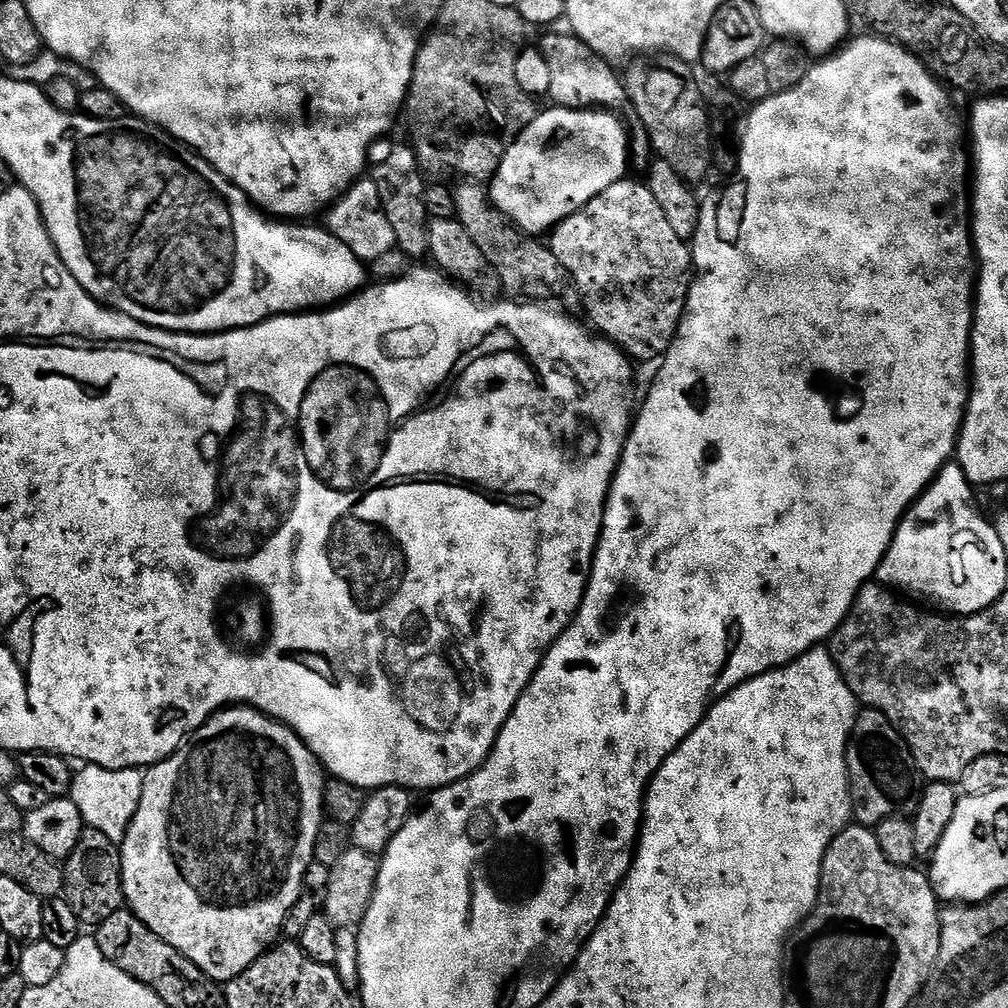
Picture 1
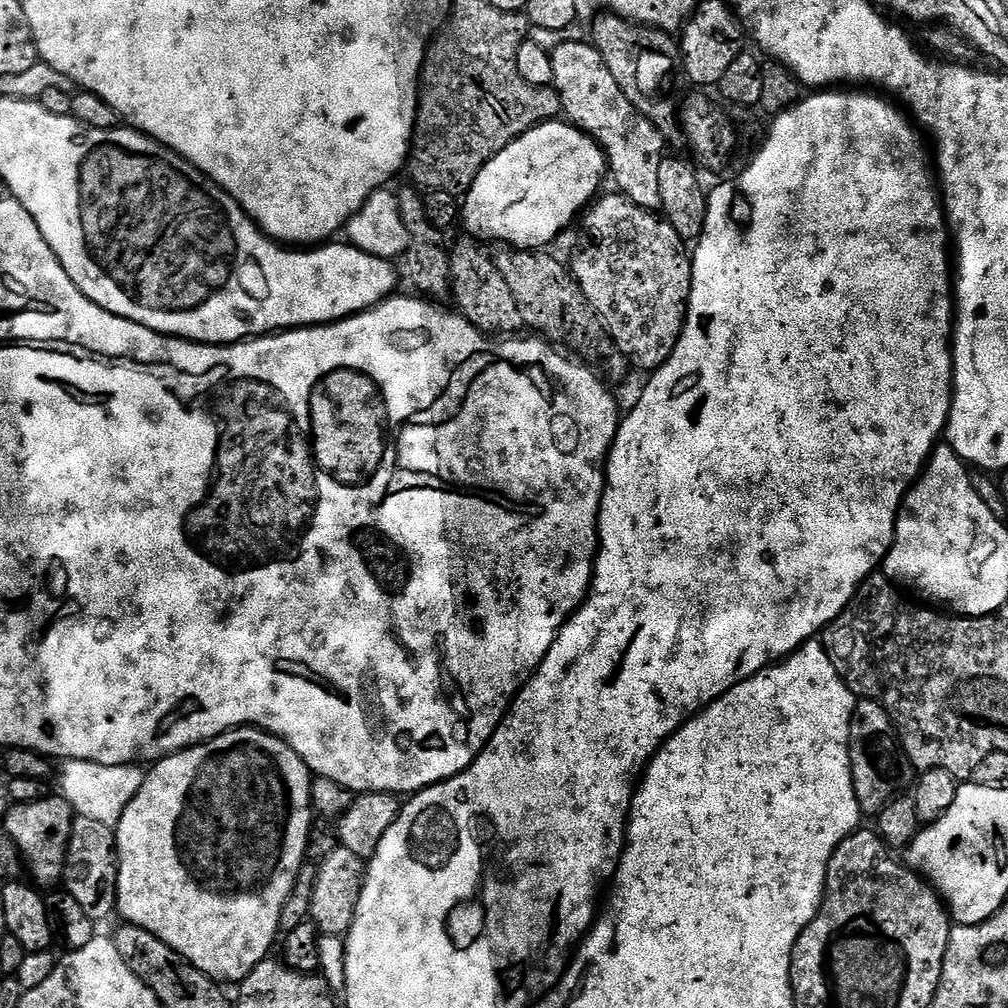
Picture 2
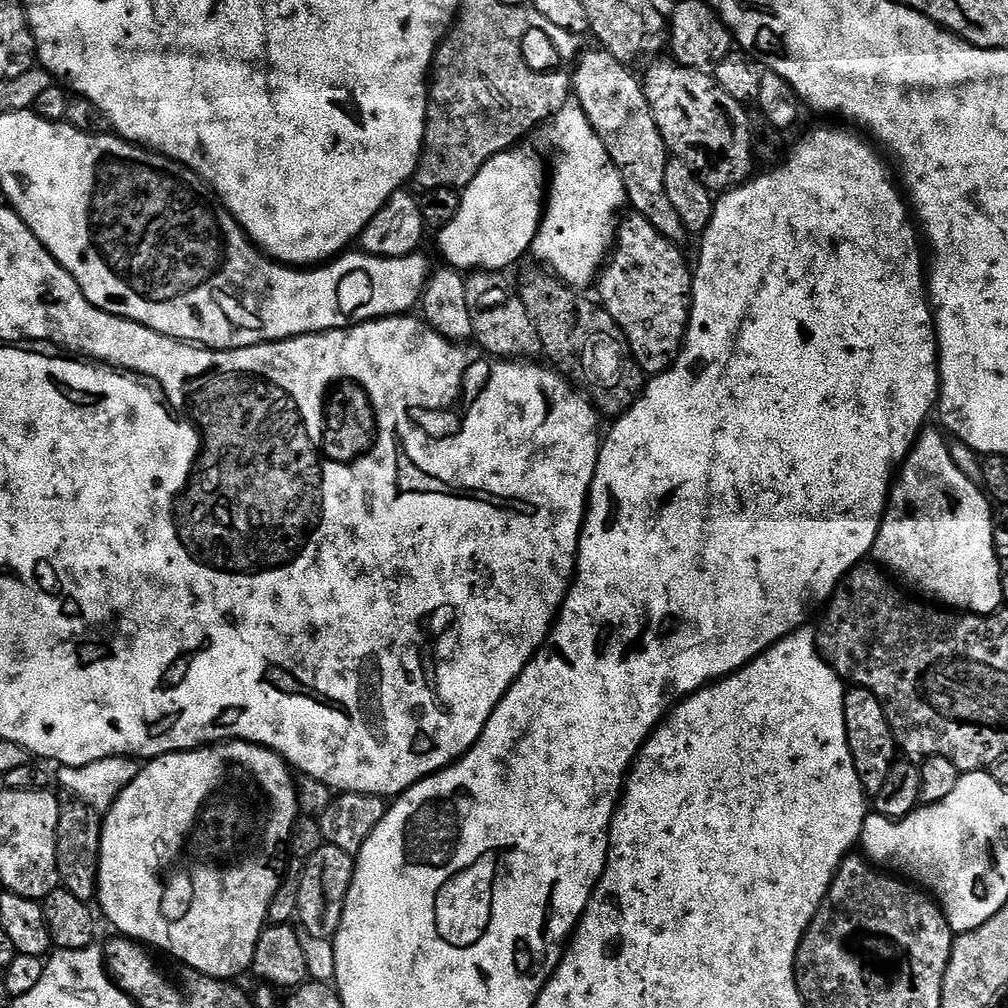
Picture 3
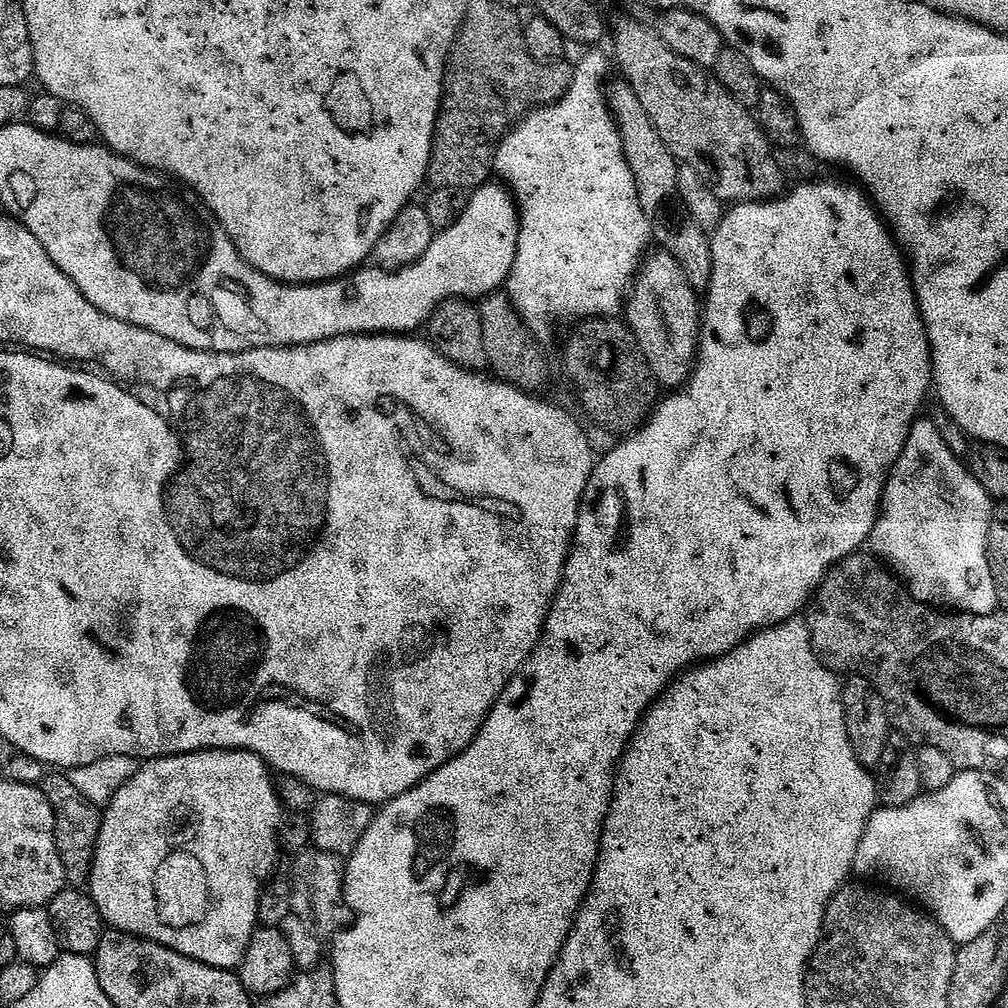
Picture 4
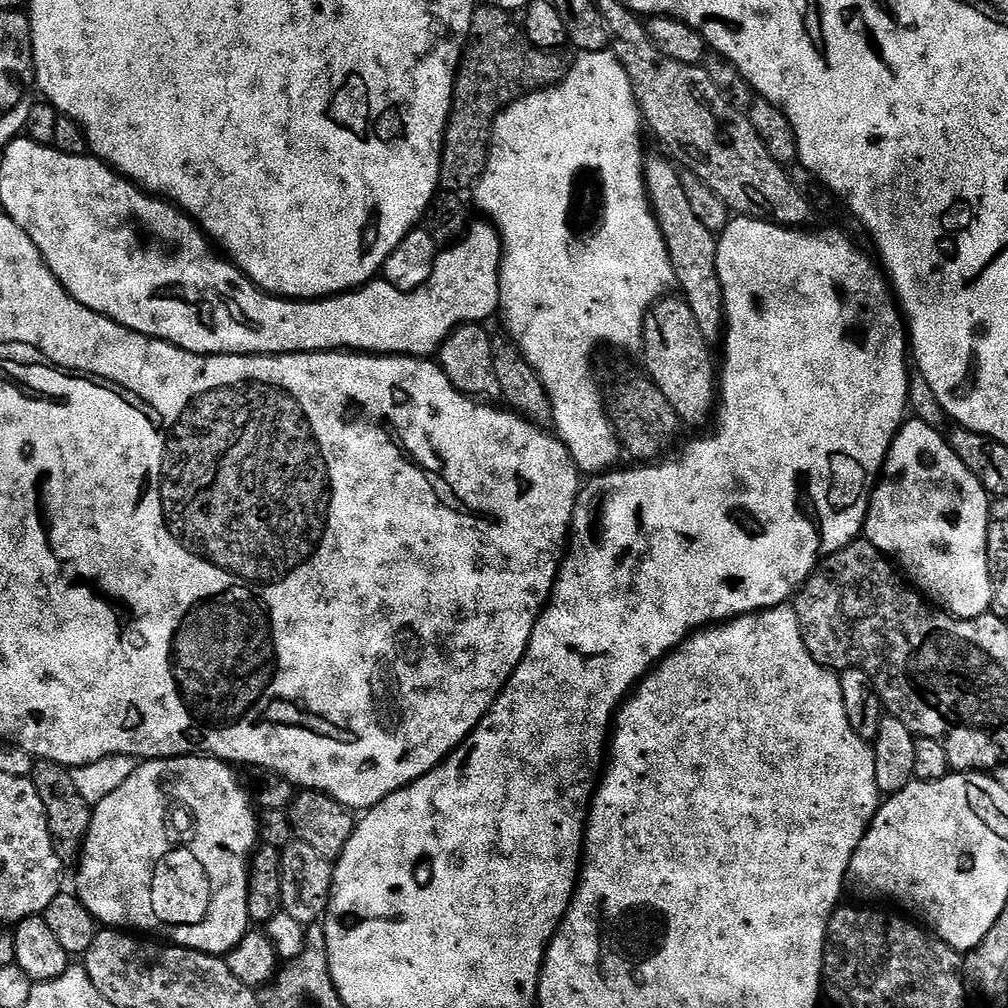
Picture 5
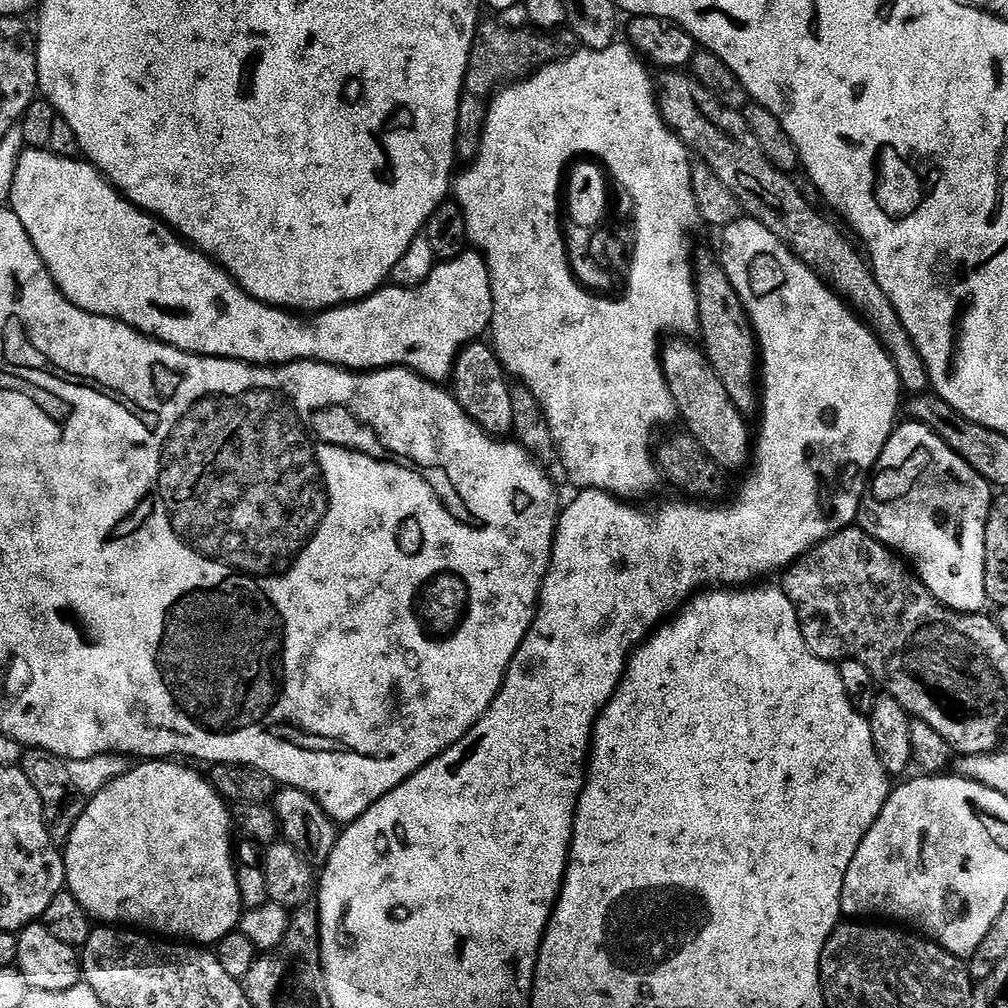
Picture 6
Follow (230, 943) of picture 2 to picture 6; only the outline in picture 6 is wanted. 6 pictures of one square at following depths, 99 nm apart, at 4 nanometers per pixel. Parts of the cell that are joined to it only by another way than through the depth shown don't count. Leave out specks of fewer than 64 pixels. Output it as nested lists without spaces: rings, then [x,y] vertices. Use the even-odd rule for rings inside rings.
[[[152,758],[129,767],[122,778],[110,782],[98,794],[94,794],[84,806],[82,818],[74,826],[68,843],[63,845],[64,875],[67,891],[87,910],[93,921],[103,922],[108,926],[127,926],[132,930],[143,930],[160,938],[179,938],[197,946],[215,946],[226,934],[237,931],[242,915],[242,905],[238,894],[238,878],[234,863],[234,820],[230,815],[229,805],[224,797],[214,790],[211,779],[207,775],[199,776],[192,767],[184,762],[173,762],[168,758]]]

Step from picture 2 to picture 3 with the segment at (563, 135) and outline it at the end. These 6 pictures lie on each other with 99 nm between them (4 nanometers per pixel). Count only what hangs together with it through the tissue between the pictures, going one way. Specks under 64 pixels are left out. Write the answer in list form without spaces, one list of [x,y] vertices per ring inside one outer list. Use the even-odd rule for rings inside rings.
[[[509,150],[490,158],[478,170],[474,182],[463,189],[460,197],[460,209],[450,222],[438,233],[440,252],[444,255],[443,263],[447,267],[459,270],[464,274],[477,272],[503,273],[504,268],[519,262],[523,256],[527,257],[532,250],[532,243],[540,229],[540,220],[544,217],[546,207],[546,168],[536,156],[521,150]]]

